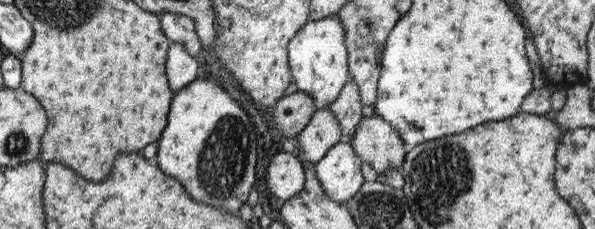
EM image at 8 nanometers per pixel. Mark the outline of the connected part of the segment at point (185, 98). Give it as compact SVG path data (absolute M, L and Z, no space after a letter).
M208 78L196 79L173 94L168 109L166 126L156 152L158 168L174 178L188 196L206 206L216 206L220 212L236 212L244 202L254 183L256 163L255 130L248 114L238 102L230 98L218 82Z

